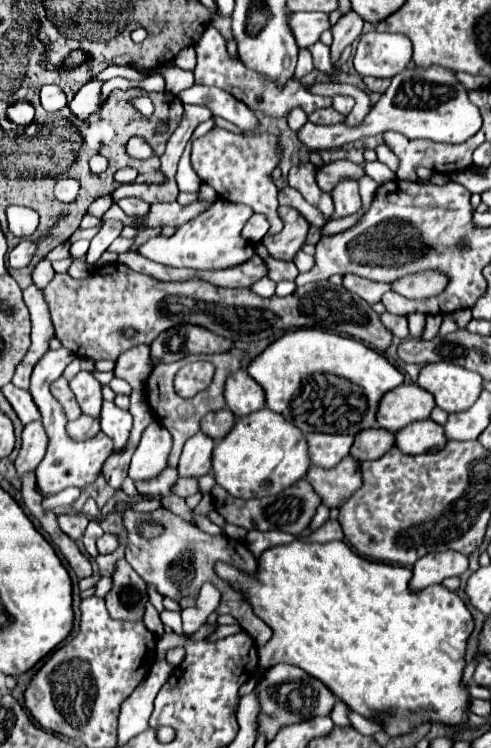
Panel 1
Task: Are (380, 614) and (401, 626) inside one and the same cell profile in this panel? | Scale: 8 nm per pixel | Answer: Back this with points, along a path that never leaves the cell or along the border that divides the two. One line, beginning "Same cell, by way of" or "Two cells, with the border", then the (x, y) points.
Same cell, by way of (391, 616)

